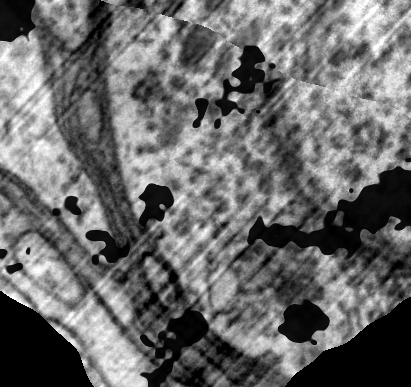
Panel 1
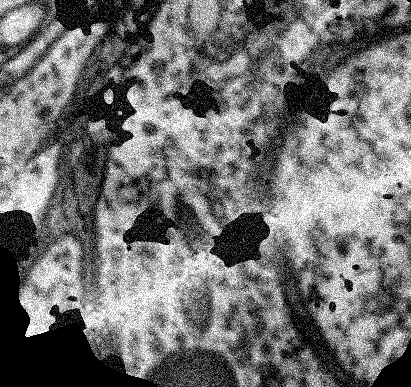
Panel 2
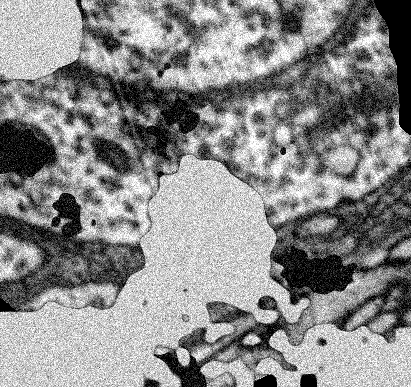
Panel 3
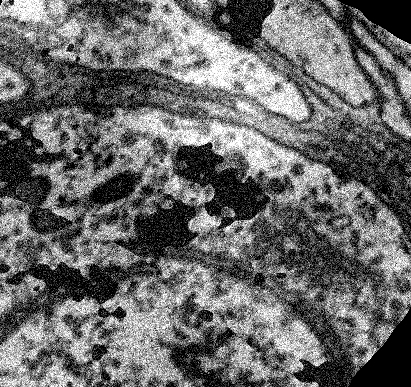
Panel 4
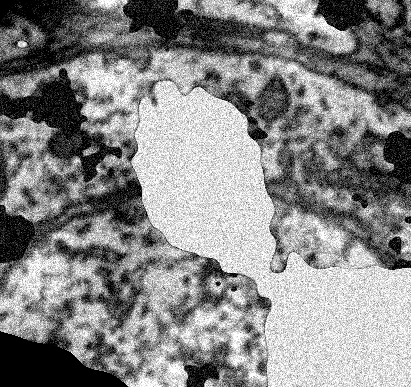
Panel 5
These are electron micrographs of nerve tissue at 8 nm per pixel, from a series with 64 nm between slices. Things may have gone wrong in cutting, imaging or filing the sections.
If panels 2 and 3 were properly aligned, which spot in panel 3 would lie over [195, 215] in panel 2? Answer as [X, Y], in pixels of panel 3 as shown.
[114, 143]

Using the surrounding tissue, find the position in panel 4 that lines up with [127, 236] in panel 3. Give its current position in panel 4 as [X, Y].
[125, 117]

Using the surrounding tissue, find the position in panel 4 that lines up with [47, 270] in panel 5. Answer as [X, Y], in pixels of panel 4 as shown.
[27, 336]

